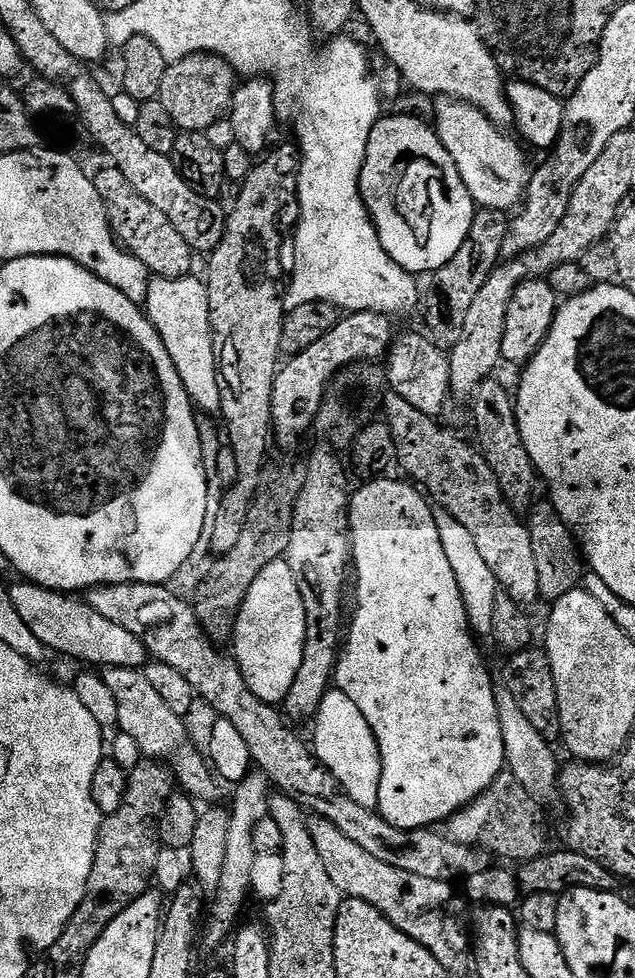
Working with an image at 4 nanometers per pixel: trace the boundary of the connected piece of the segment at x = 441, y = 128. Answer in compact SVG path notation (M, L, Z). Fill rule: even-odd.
M440 98L435 101L436 120L434 127L446 154L454 158L458 174L470 190L472 200L480 208L489 208L507 213L508 208L515 209L523 201L528 191L530 167L524 157L525 149L519 143L504 137L505 133L482 110L464 104L461 100Z

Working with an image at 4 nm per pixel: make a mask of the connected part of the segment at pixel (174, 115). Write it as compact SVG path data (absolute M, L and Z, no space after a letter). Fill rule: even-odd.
M191 52L186 58L169 63L158 99L179 131L205 133L214 122L227 117L237 87L238 73L229 60L212 52Z

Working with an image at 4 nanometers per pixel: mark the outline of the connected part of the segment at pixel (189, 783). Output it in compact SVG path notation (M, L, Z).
M106 668L103 669L102 677L117 700L119 731L130 734L130 738L138 742L141 757L166 762L172 770L175 783L179 787L181 784L184 787L181 789L197 801L215 801L212 799L216 796L217 781L210 771L205 753L192 745L188 728L184 725L185 717L174 714L174 710L166 706L165 700L155 692L154 685L146 679L144 671L138 668Z

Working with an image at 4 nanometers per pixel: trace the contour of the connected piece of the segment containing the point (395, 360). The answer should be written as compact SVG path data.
M408 332L405 336L397 335L394 343L386 357L388 363L388 384L393 393L402 398L406 398L406 402L410 402L410 406L414 406L418 410L422 410L422 414L443 417L444 407L450 401L450 393L452 391L452 383L450 382L450 362L448 361L449 353L445 349L438 347L433 340L428 339L427 335L416 332Z

